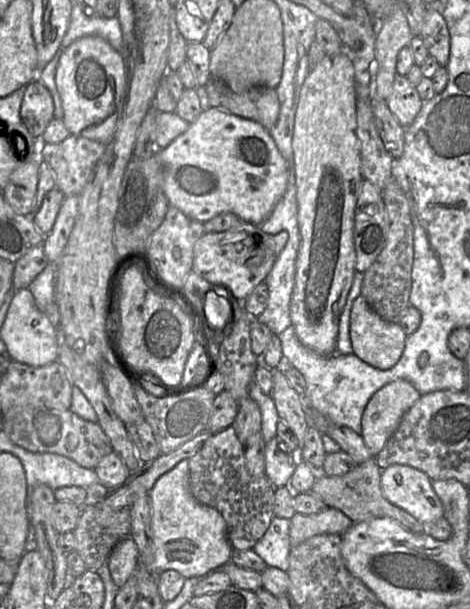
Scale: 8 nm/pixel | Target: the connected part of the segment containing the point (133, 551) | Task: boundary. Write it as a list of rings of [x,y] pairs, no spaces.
[[[131,537],[121,539],[107,559],[114,583],[120,588],[132,576],[139,564],[139,552]]]

